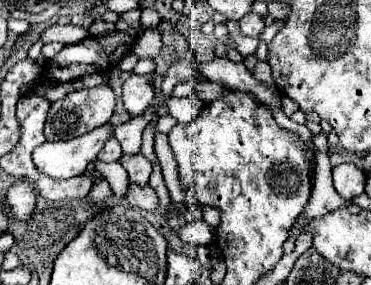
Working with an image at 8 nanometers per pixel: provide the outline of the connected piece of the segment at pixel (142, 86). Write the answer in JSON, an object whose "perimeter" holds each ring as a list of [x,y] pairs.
{"perimeter":[[[130,75],[122,85],[122,99],[124,107],[132,117],[138,117],[150,107],[154,101],[154,87],[152,87],[152,75]]]}

